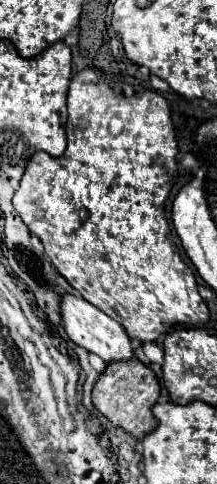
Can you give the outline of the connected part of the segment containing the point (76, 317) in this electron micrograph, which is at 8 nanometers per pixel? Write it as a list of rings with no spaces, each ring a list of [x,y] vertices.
[[[64,293],[60,297],[60,315],[62,315],[62,325],[68,333],[68,337],[76,345],[80,345],[80,347],[96,353],[98,357],[102,357],[106,363],[126,361],[126,359],[132,357],[132,343],[126,337],[124,327],[120,323],[116,323],[114,319],[106,317],[98,307],[88,303],[84,297],[74,295],[74,293]]]

